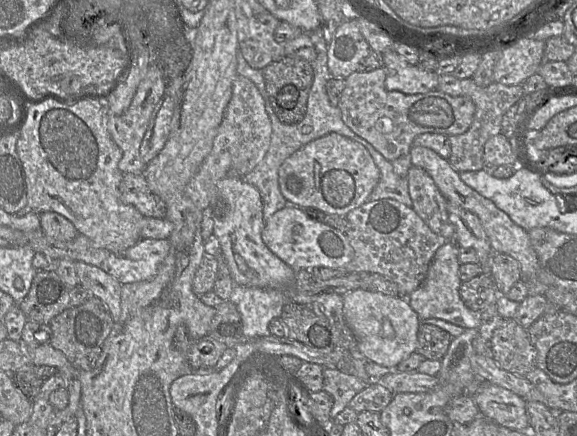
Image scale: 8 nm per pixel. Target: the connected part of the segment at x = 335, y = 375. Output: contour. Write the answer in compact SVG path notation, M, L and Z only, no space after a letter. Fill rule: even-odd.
M324 367L323 390L333 398L333 406L330 411L332 420L343 411L351 399L367 386L356 376L344 373L337 368Z

